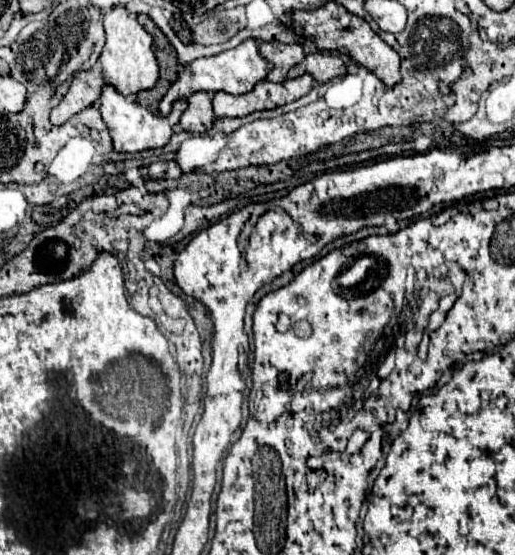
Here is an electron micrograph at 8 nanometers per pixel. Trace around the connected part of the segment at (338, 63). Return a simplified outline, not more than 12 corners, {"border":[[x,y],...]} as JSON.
{"border":[[327,51],[307,55],[289,71],[289,79],[303,73],[327,83],[345,75],[345,63]]}

